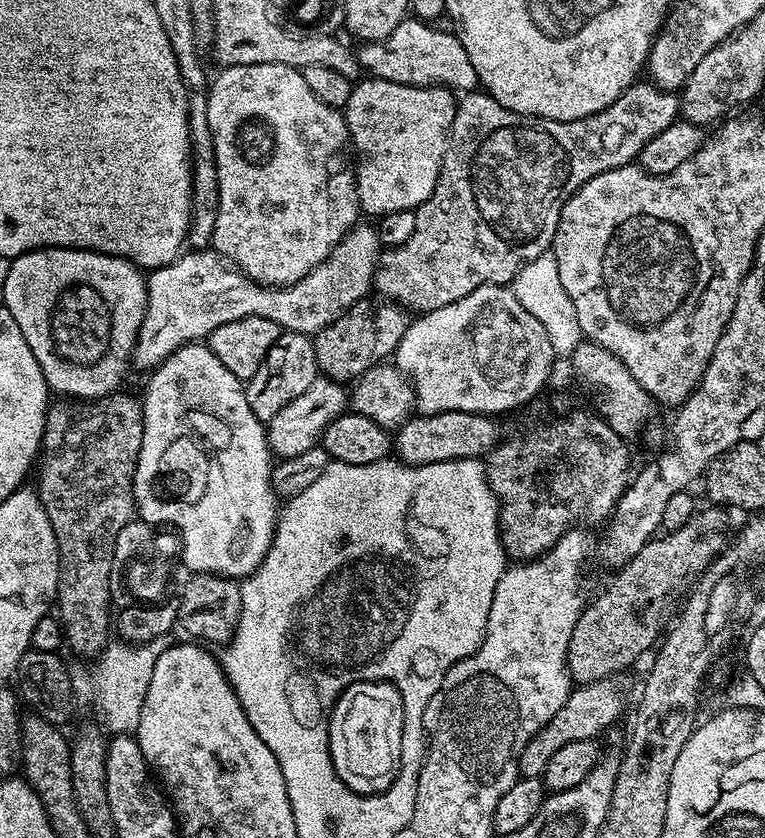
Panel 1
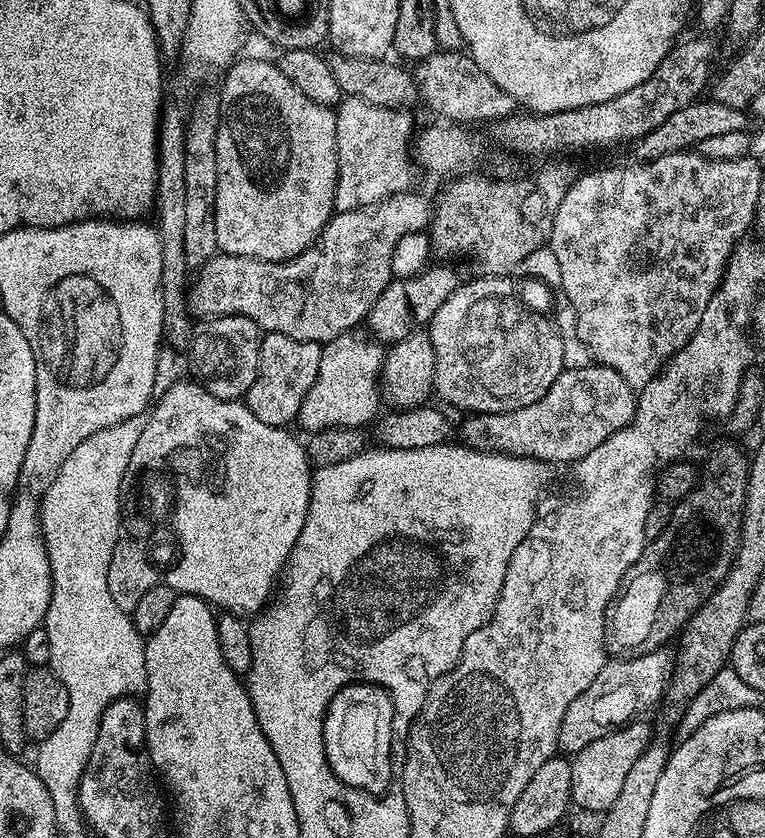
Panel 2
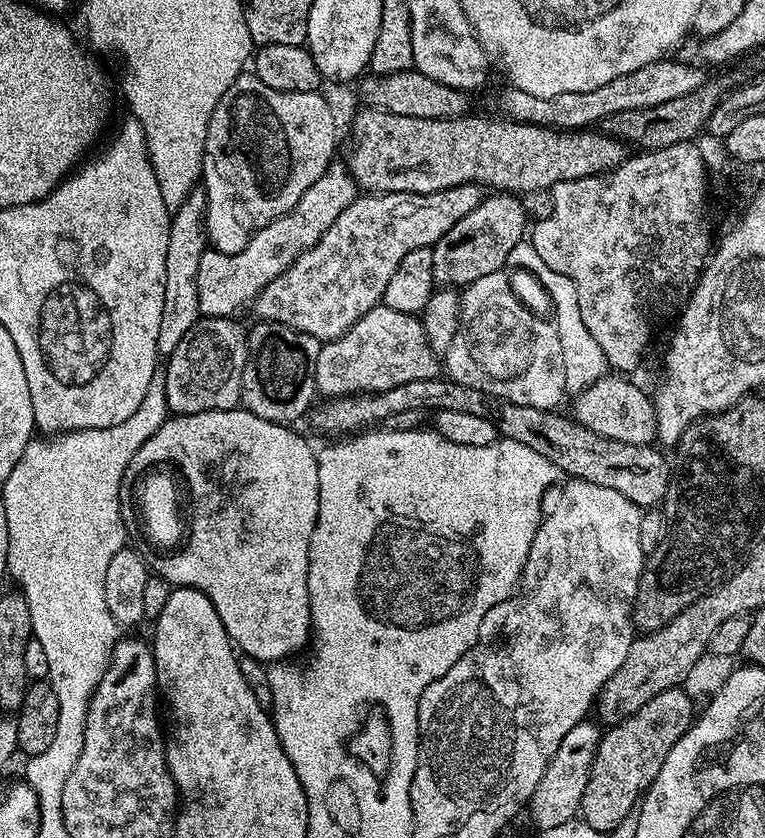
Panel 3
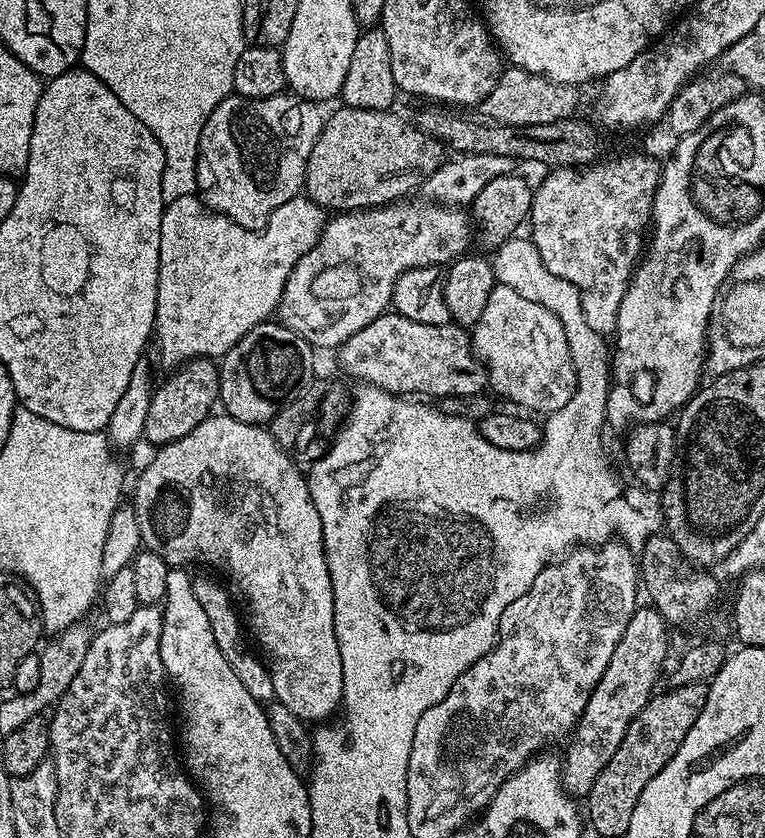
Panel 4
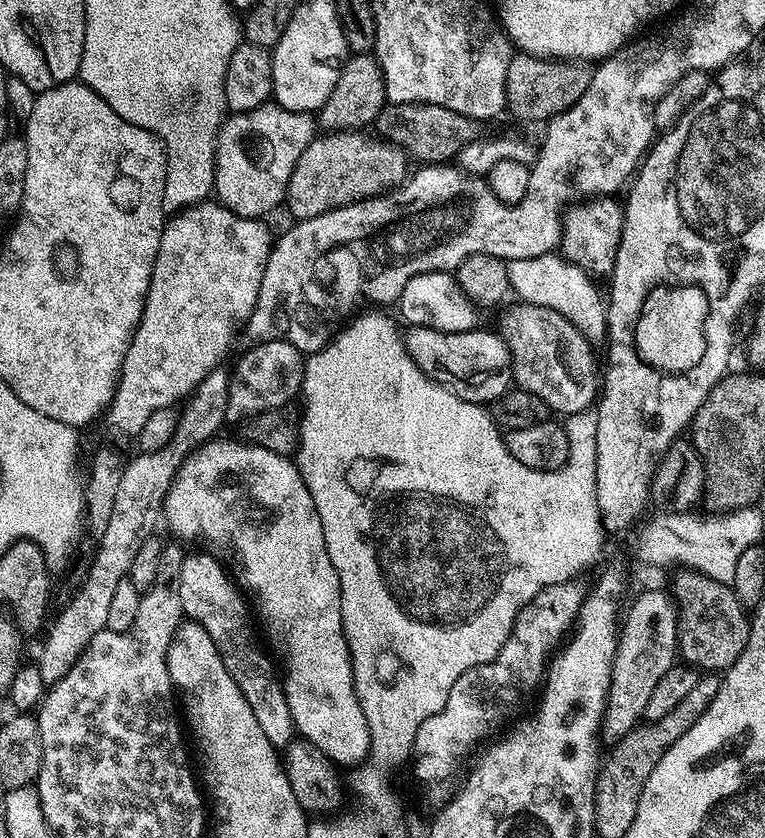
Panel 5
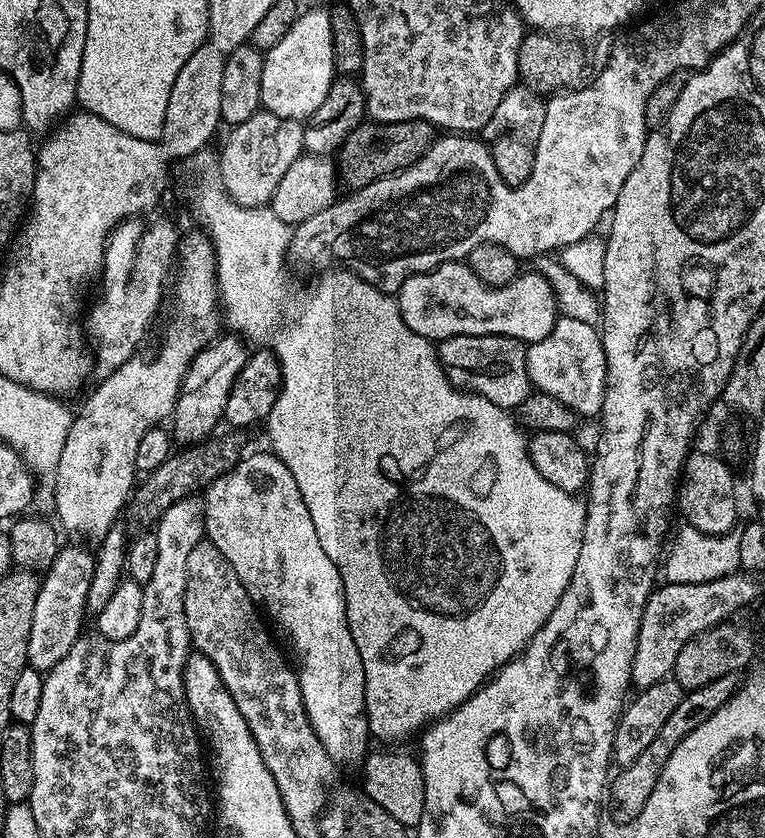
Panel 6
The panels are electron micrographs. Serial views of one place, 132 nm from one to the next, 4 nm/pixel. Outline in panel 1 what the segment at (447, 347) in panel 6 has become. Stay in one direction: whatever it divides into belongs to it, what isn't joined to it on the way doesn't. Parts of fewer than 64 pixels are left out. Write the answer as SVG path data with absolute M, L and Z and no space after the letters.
M317 375L316 380L310 382L310 390L306 390L306 394L294 398L290 406L282 406L282 410L278 410L278 414L274 414L274 418L267 421L268 446L273 457L280 460L294 458L298 454L306 454L306 450L317 447L326 426L330 426L330 422L344 415L349 404L349 393L341 381Z

